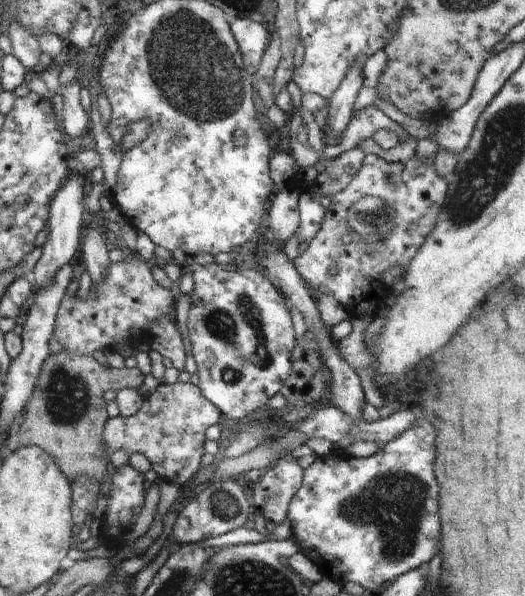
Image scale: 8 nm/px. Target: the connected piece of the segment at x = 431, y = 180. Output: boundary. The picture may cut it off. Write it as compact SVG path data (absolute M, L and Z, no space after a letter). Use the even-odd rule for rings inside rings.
M375 154L365 155L361 169L351 183L325 204L322 226L318 234L310 239L307 249L292 261L295 269L307 285L329 292L352 316L371 316L375 319L385 308L385 295L391 291L391 287L383 281L385 271L397 267L397 264L405 271L409 267L419 248L435 229L448 183L436 172L433 158L419 160L414 156L402 163L387 162ZM367 196L379 198L390 219L389 231L384 238L375 236L372 239L371 254L366 241L348 225L350 206ZM347 234L351 237L348 243ZM333 267L337 269L337 275L329 273Z

